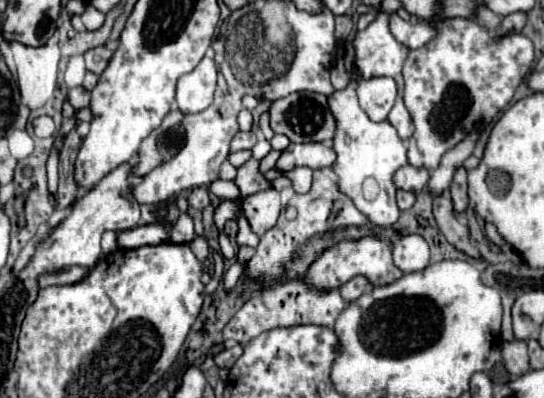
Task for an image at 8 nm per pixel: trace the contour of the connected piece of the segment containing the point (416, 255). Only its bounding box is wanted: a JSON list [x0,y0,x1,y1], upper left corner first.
[393,234,431,272]

